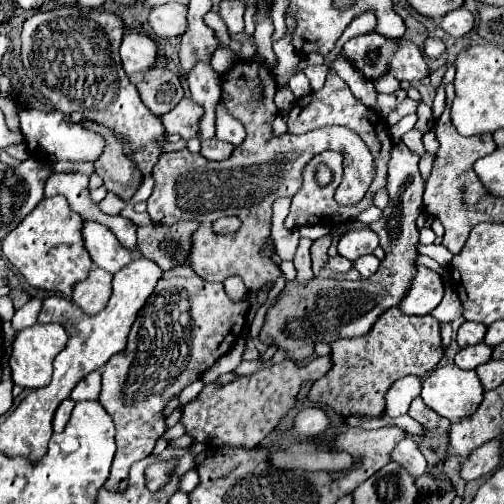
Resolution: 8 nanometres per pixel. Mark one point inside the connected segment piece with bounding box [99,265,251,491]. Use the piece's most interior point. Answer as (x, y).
(184, 323)

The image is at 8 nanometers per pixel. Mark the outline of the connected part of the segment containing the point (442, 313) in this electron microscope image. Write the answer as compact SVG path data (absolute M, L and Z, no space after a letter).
M445 287L445 297L441 301L441 305L431 313L435 319L439 319L441 323L451 323L455 319L461 319L463 317L463 307L459 303L459 297L457 293L453 291L453 287Z

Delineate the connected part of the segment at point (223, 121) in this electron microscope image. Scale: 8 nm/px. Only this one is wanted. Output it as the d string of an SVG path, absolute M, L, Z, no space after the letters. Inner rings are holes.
M217 107L217 139L231 145L239 145L245 139L243 125L231 117L223 107Z

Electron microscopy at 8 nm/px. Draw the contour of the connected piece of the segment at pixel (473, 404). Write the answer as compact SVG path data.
M439 365L433 371L429 371L427 377L423 379L421 399L441 417L447 417L451 423L457 423L459 419L477 411L477 407L483 401L483 385L475 371L465 371L455 365Z

